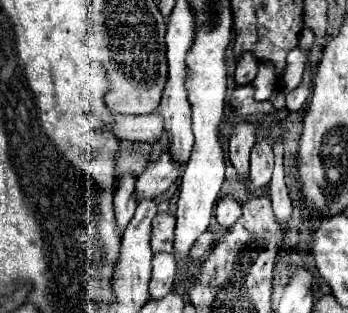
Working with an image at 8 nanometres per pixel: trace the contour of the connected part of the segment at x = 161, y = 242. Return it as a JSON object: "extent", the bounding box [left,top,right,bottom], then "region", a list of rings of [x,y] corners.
{"extent":[152,213,176,253],"region":[[[158,213],[152,221],[152,251],[160,253],[160,251],[172,251],[174,247],[174,225],[176,219],[170,213]]]}

